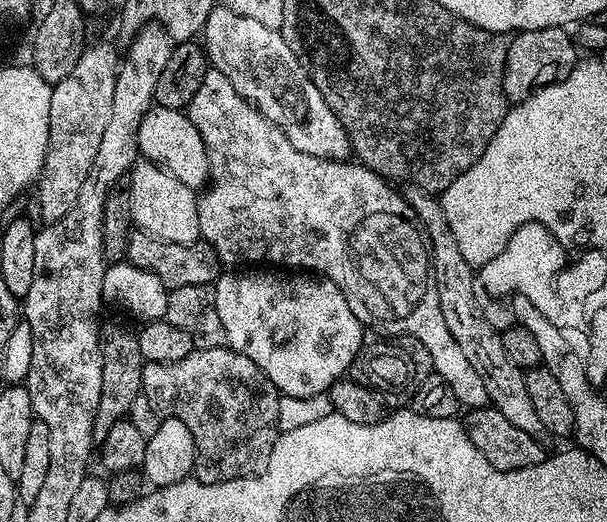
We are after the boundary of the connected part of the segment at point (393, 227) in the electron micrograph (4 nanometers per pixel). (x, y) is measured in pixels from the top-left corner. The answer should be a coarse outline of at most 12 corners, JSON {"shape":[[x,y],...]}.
{"shape":[[207,70],[188,114],[219,264],[331,279],[490,403],[426,233],[361,162],[302,153]]}

